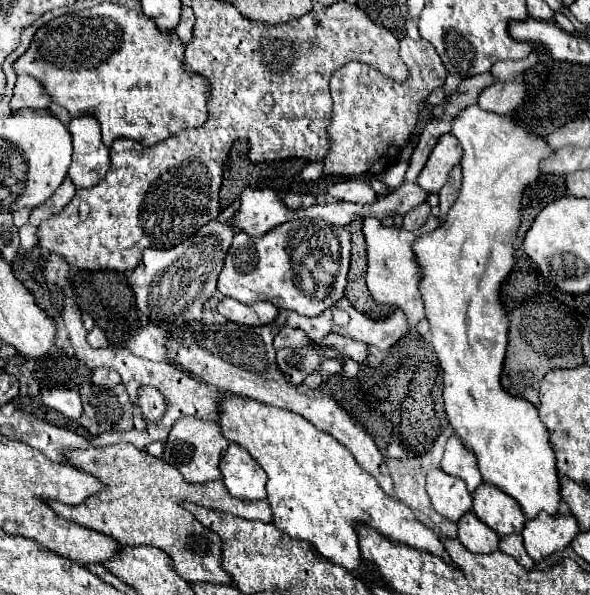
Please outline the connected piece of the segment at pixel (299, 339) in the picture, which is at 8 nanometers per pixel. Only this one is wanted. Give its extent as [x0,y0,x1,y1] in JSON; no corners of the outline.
[274,327,310,349]

